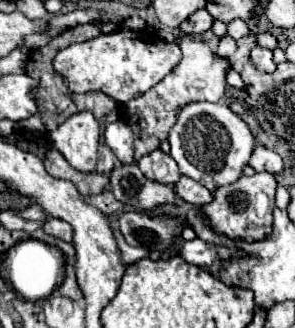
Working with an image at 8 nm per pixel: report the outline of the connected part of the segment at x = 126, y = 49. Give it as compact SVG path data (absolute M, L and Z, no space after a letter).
M119 29L111 35L101 35L59 51L53 59L53 67L61 77L67 79L67 85L73 93L103 91L117 103L129 103L157 85L177 65L179 59L181 51L175 43L167 43L145 31Z

